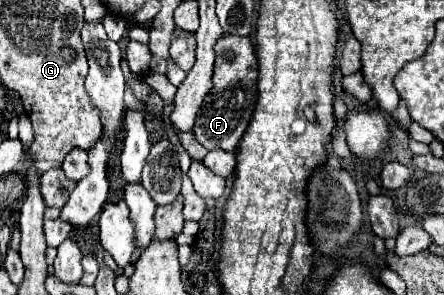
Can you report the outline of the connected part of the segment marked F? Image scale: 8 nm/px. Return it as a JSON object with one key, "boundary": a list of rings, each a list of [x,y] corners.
{"boundary":[[[225,34],[215,44],[215,76],[213,76],[213,90],[205,96],[201,112],[197,114],[193,134],[197,140],[213,150],[213,148],[225,148],[229,152],[235,152],[235,148],[241,142],[241,136],[245,134],[249,126],[251,112],[257,106],[257,76],[259,76],[259,62],[255,56],[255,48],[249,36],[237,36],[237,34]]]}

